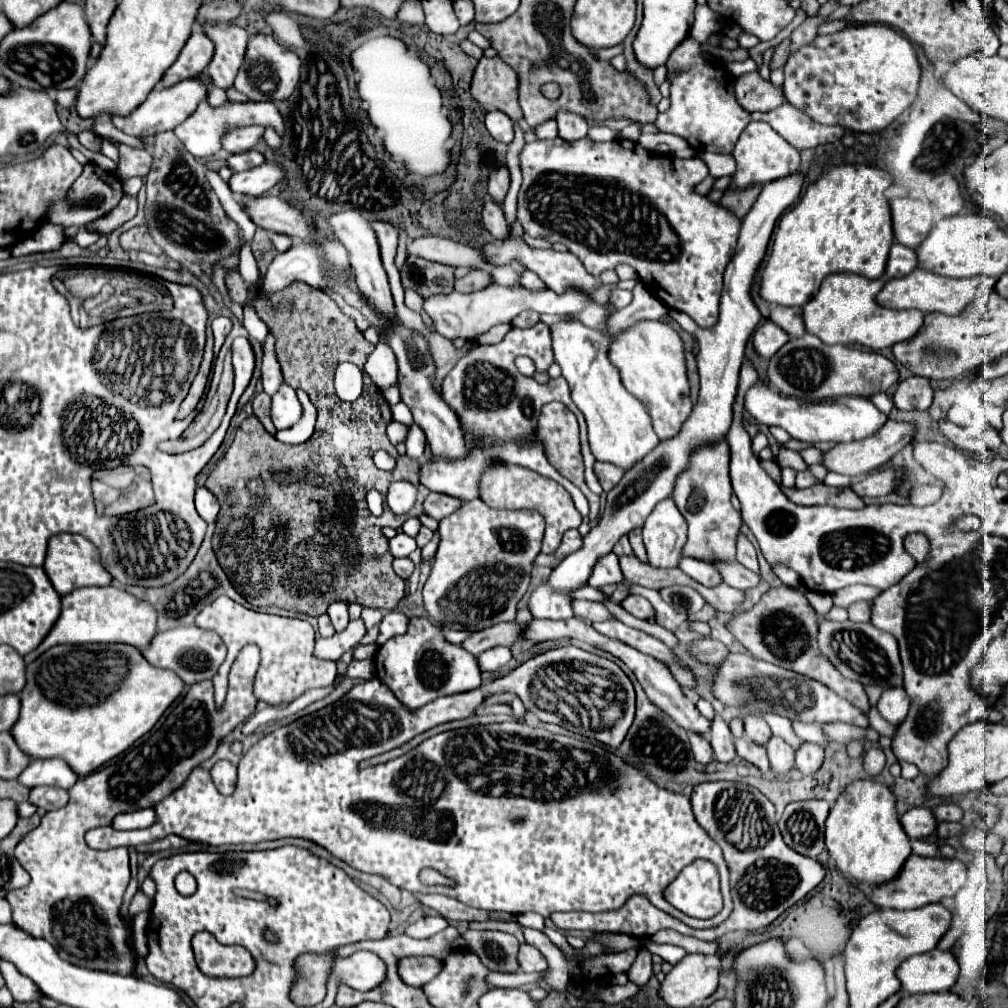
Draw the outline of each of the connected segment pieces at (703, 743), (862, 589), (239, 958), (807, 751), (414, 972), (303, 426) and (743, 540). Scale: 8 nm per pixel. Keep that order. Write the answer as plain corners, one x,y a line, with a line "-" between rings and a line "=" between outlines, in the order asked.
690,734
690,744
692,744
692,754
696,758
696,762
700,764
710,764
714,760
714,754
712,754
712,748
708,744
706,738
698,736
698,734
=
850,586
850,588
834,592
832,598
834,598
836,606
848,608
852,602
858,602
858,600
874,600
880,592
882,590
878,590
874,586
=
209,932
195,934
192,948
198,968
210,978
240,978
254,972
254,958
244,946
224,946
=
806,742
800,750
796,750
796,770
802,776
810,776
820,770
824,762
824,750
818,744
=
420,956
420,958
402,958
398,964
398,972
402,980
410,986
424,986
428,984
440,970
442,963
432,956
=
298,390
298,400
303,408
303,415
294,426
276,432
276,438
286,444
302,444
312,436
317,419
317,410
310,402
308,394
304,390
=
744,534
738,536
736,560
738,560
740,564
744,564
746,568
750,568
752,572
756,572
756,574
760,572
760,570
758,570
758,560
756,560
756,550
754,550
754,546
748,542
748,538
746,538

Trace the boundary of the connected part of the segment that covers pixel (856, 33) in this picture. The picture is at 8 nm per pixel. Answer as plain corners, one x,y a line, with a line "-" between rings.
850,24
840,32
816,36
814,42
800,48
784,66
786,102
808,114
814,122
826,126
842,126
856,132
884,130
896,120
916,98
920,82
920,66
912,44
906,36
884,24

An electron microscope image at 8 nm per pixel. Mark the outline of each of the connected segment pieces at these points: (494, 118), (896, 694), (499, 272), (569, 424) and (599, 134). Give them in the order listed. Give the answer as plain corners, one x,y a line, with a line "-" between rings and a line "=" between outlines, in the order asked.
488,112
486,114
486,128
490,132
490,136
498,142
504,142
504,144
510,144
512,138
514,138
514,122
502,114
502,112
=
888,688
882,692
876,708
886,722
890,722
892,726
900,726
908,714
910,698
904,688
=
512,262
508,266
502,266
502,268
492,268
490,274
492,274
492,280
496,284
504,284
504,286
510,286
510,284
518,284
518,276
524,272
524,268
518,264
518,262
=
550,402
542,408
540,412
540,418
538,418
538,426
534,430
534,434
528,438
530,442
538,442
544,446
544,452
546,452
546,458
548,462
564,476
568,478
574,486
578,486
582,490
582,494
588,498
590,502
590,514
588,518
590,520
596,520
598,518
598,506
600,506
600,498
596,494
592,494
588,490
588,486
584,484
584,462
582,462
582,456
580,456
580,440
578,440
578,422
576,422
576,416
560,402
=
594,126
594,128
590,128
588,136
592,140
616,140
618,138
618,132
616,130
610,130
610,128
604,128
604,126

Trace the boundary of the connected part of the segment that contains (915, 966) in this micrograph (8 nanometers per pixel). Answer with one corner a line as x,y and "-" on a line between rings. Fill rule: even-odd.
936,948
904,960
898,968
898,980
908,994
946,992
956,984
958,970
954,954

